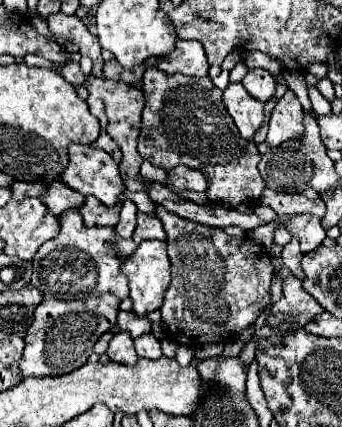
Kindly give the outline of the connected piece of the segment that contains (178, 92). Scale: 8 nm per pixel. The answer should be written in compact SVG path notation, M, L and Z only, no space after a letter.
M149 67L143 75L143 123L139 133L139 153L143 159L171 171L177 165L201 169L207 175L217 173L217 189L207 189L209 201L221 201L221 207L235 207L261 199L265 183L257 171L261 153L253 141L239 137L221 95L209 77L165 75L157 67Z

